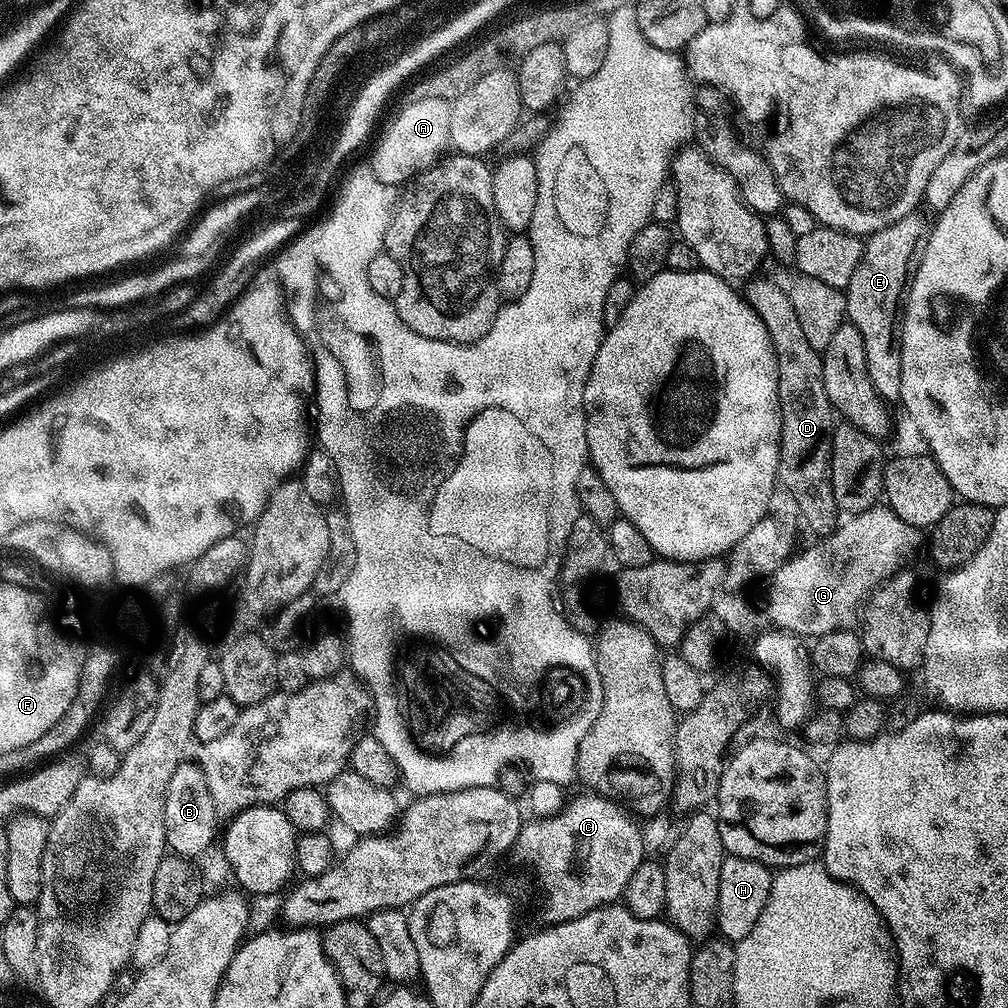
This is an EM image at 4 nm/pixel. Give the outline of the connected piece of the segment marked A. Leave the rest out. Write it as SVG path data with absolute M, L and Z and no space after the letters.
M422 98L408 100L405 108L392 120L392 125L384 132L384 137L376 144L372 152L370 170L378 182L393 186L404 186L413 178L432 167L445 155L444 147L450 144L450 110L449 101L442 98Z

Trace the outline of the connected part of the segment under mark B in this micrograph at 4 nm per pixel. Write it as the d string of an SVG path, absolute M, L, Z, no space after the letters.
M182 762L170 777L170 786L166 786L166 842L167 851L185 858L197 858L212 843L217 843L218 813L214 806L214 798L210 796L210 786L206 784L206 774L199 763Z

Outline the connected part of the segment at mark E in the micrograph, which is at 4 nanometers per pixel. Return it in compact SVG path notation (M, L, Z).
M913 214L896 224L883 228L867 237L864 257L846 289L848 297L847 319L862 334L866 350L866 366L879 391L888 394L900 383L900 350L898 347L898 317L902 301L910 284L914 257L926 236L926 224L920 214Z

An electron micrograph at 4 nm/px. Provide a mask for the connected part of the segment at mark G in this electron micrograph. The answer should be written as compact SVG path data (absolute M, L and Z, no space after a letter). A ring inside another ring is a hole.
M887 506L867 508L847 517L836 531L817 539L805 552L797 551L777 572L773 572L768 584L767 619L777 629L792 632L803 638L815 638L822 634L838 631L842 626L851 625L851 620L858 616L862 601L877 586L884 583L895 572L901 571L912 552L913 528Z

